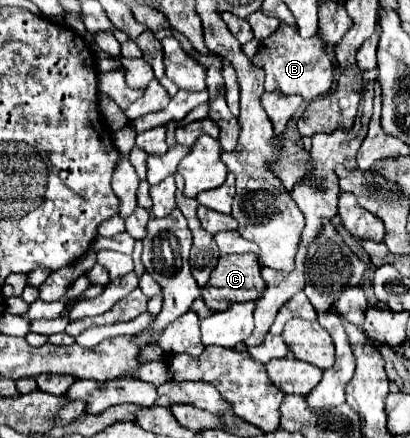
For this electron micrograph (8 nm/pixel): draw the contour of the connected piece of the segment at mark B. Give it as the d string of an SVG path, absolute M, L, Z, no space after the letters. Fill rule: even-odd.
M281 25L269 39L263 39L251 61L255 67L261 67L265 71L267 93L281 91L283 95L301 95L305 101L311 101L329 93L333 85L333 63L325 47L321 47L315 37L303 39L297 29L291 29L287 25Z

